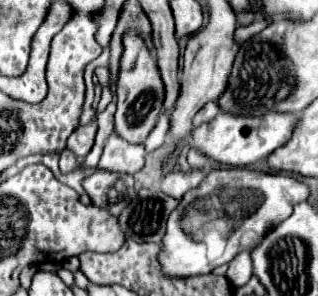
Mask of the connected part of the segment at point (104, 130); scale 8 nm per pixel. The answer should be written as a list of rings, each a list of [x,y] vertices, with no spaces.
[[[112,100],[112,102],[106,106],[106,110],[96,116],[96,118],[98,118],[98,132],[96,132],[96,138],[94,138],[94,146],[92,146],[92,150],[90,150],[90,156],[84,158],[84,164],[86,164],[86,166],[96,168],[98,156],[102,154],[102,148],[104,148],[104,142],[106,142],[106,138],[112,134],[112,128],[114,128],[114,124],[112,124],[114,112],[116,112],[116,100]]]

